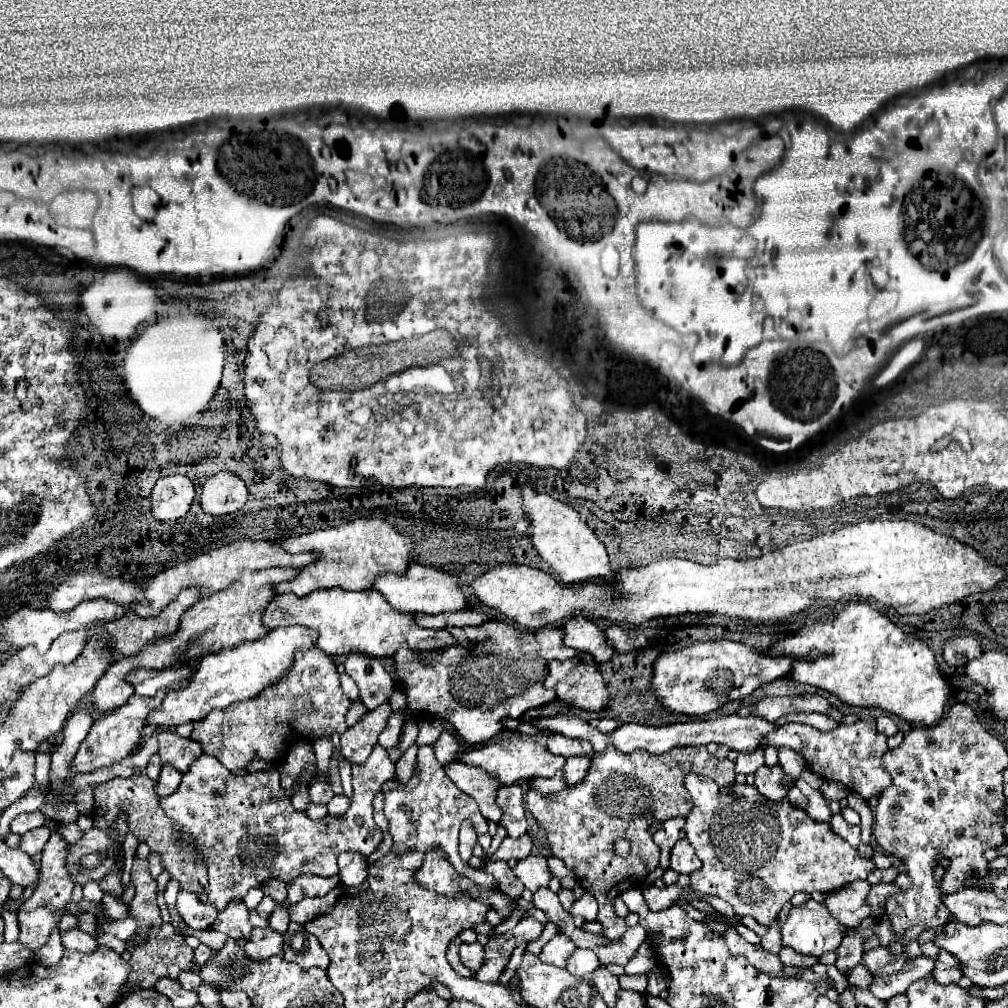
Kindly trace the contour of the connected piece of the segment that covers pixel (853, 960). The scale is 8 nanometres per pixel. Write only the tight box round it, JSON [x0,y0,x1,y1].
[837,917,877,973]

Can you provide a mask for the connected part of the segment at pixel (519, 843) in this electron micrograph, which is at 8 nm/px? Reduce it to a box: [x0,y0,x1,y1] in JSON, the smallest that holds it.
[489,835,531,861]

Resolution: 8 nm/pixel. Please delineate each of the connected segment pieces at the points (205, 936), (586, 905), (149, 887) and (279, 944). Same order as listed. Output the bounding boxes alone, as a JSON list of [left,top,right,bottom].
[[179,925,227,951],[571,891,597,921],[129,859,161,945],[245,929,283,961]]

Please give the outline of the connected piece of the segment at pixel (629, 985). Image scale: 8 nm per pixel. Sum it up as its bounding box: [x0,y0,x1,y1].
[619,975,647,993]

